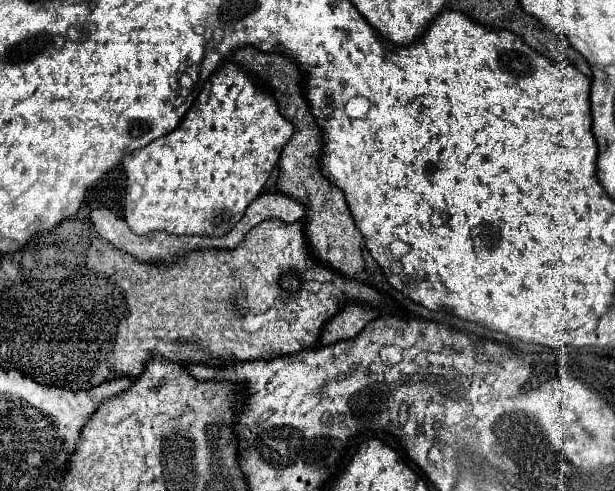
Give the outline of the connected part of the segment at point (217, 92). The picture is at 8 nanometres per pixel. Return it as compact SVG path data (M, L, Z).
M223 60L203 84L193 108L173 132L123 158L127 174L127 194L123 202L125 222L139 236L147 236L147 232L167 232L173 236L225 236L243 218L249 202L259 196L283 146L293 136L293 130L293 124L279 114L275 96L263 92L259 80L253 74L247 76L239 64Z

